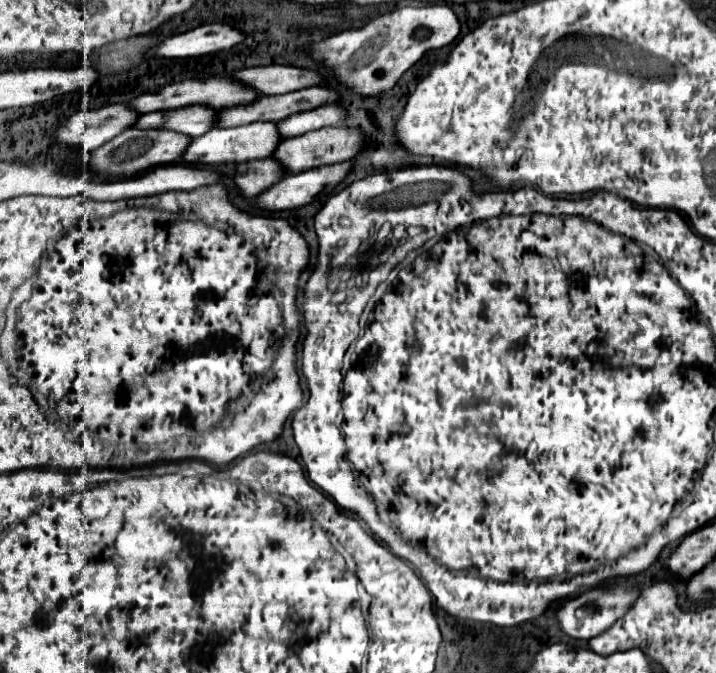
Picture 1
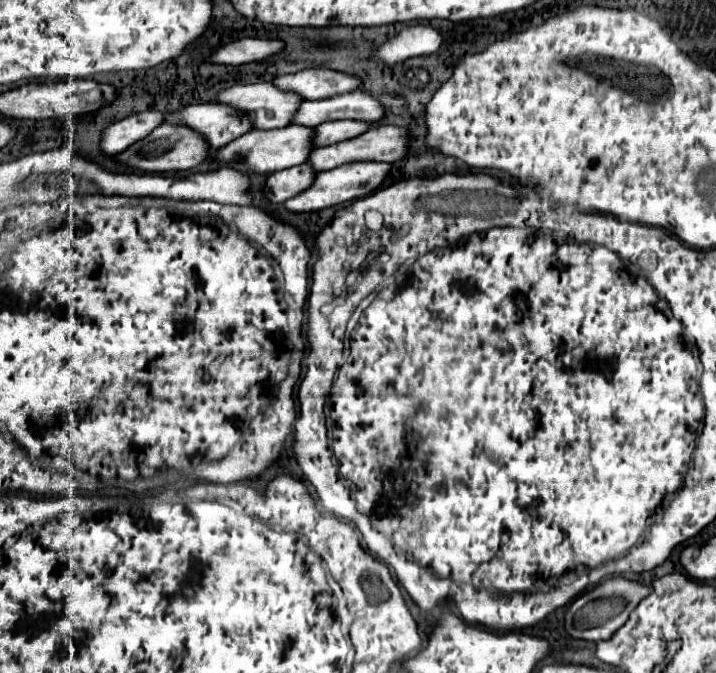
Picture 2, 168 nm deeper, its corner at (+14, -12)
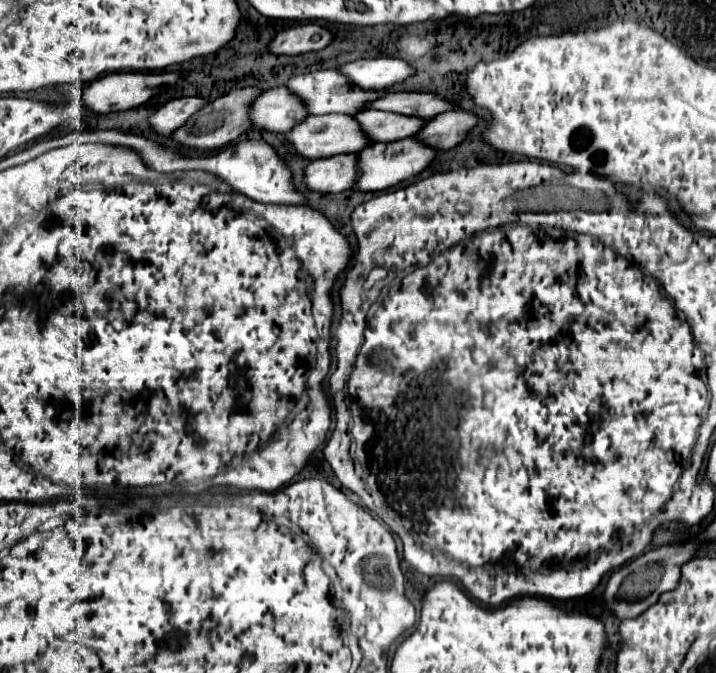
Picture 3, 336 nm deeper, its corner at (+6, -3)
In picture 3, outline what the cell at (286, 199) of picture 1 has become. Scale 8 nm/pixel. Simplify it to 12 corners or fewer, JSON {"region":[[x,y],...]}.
{"region":[[417,139],[373,143],[359,153],[355,189],[383,191],[431,165]]}

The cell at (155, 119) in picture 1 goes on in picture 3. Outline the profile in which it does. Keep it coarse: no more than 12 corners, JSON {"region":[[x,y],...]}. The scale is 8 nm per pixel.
{"region":[[287,87],[251,105],[255,129],[285,133],[309,117]]}

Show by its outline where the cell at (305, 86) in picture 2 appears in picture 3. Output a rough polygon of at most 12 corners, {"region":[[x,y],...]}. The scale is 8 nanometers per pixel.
{"region":[[359,59],[339,67],[351,83],[385,91],[415,75],[403,59]]}

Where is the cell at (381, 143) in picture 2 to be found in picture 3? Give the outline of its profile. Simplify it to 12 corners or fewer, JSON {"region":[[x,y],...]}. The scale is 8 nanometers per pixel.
{"region":[[461,109],[429,119],[415,139],[441,151],[463,143],[479,117]]}

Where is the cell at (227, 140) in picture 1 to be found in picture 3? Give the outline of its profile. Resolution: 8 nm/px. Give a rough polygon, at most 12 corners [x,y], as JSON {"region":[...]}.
{"region":[[311,115],[285,137],[307,159],[373,143],[351,115]]}

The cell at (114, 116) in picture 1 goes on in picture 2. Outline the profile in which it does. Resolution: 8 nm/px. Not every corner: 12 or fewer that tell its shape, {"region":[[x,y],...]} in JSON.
{"region":[[139,112],[107,126],[107,156],[123,152],[161,124],[161,112]]}

